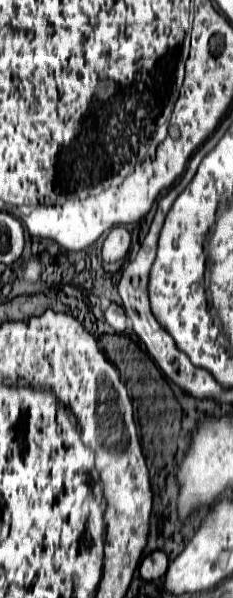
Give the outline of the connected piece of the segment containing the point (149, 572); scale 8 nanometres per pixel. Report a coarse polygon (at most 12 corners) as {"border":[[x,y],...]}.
{"border":[[153,551],[141,561],[143,581],[157,581],[167,571],[167,555]]}

